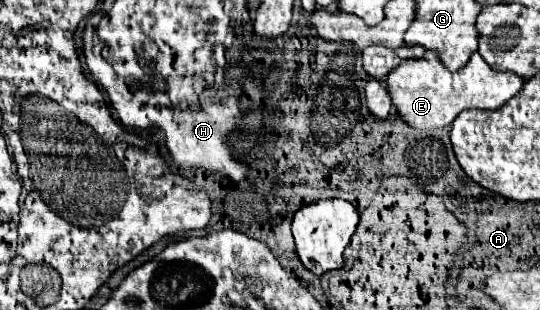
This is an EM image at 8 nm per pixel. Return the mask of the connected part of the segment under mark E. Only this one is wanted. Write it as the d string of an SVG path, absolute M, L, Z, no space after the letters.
M425 53L419 61L405 61L395 69L385 81L387 93L391 97L397 115L413 129L429 131L437 127L447 127L455 121L455 117L465 109L485 109L495 111L503 107L513 95L517 95L523 87L523 79L515 77L515 73L499 73L491 69L479 55L471 55L467 65L455 73L451 73L443 63L433 57L433 53Z

